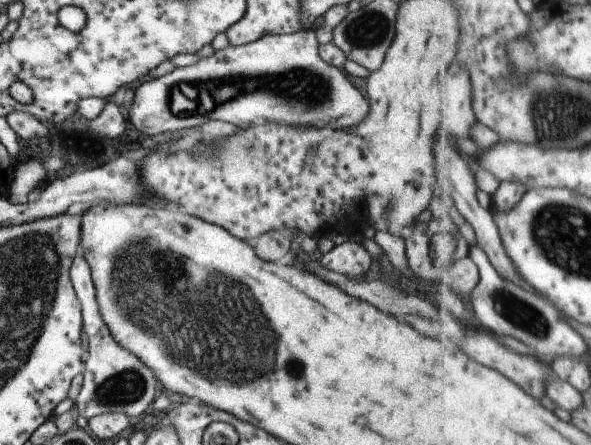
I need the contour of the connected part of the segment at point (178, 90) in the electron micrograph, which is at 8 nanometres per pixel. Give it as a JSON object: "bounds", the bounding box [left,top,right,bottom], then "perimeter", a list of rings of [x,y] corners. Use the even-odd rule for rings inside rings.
{"bounds":[126,30,367,136],"perimeter":[[[313,30],[267,35],[243,46],[224,47],[192,65],[173,67],[165,75],[135,87],[126,119],[144,136],[173,132],[187,127],[205,128],[207,123],[215,123],[215,119],[219,119],[217,123],[221,121],[237,123],[239,119],[251,119],[251,117],[261,121],[281,119],[285,125],[295,125],[295,123],[311,125],[313,121],[313,125],[323,125],[323,127],[327,127],[329,121],[329,129],[345,129],[359,125],[367,115],[367,101],[359,95],[359,91],[355,91],[355,87],[347,81],[341,69],[329,66],[319,58],[317,47]]]}

